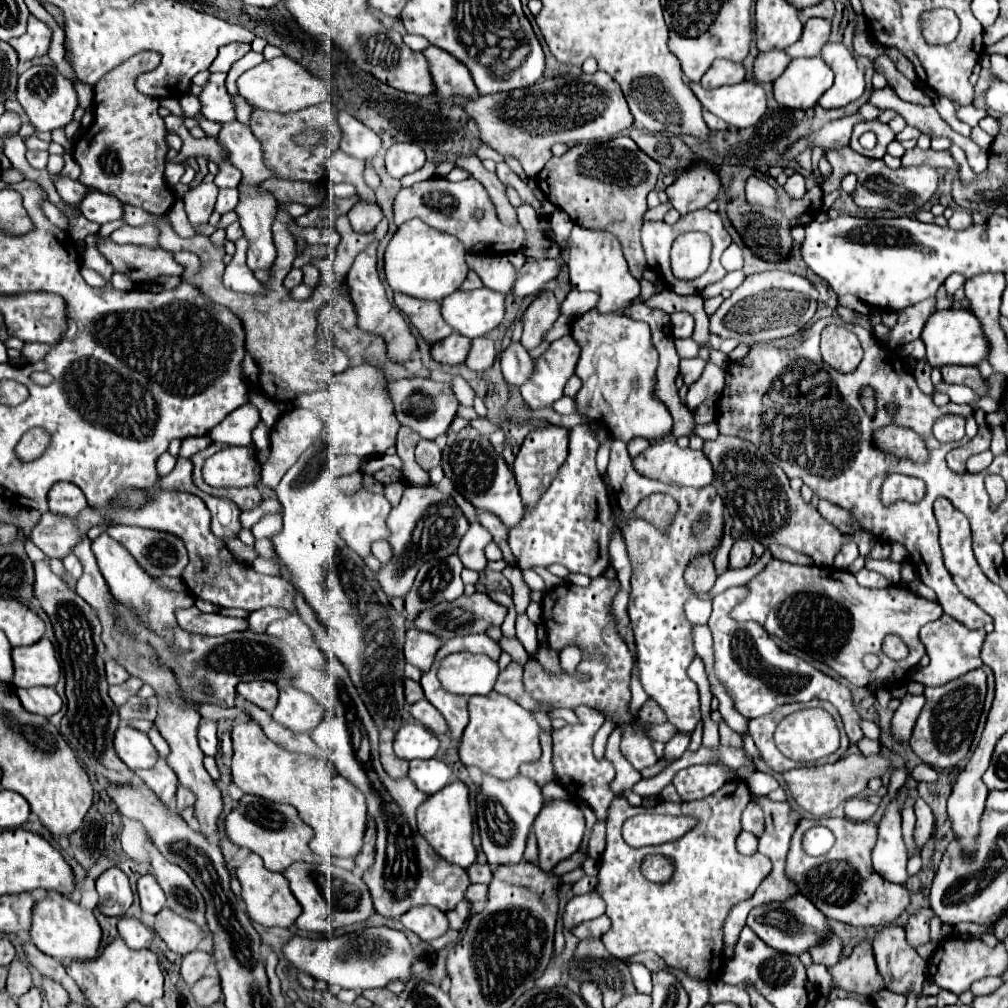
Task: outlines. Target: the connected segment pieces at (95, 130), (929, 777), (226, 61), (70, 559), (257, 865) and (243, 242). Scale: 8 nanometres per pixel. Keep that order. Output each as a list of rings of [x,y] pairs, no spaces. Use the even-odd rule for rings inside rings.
[[[139,52],[97,82],[93,98],[93,124],[79,136],[73,148],[73,158],[81,166],[81,184],[113,194],[123,204],[139,206],[151,214],[165,214],[175,202],[175,194],[163,178],[165,154],[169,146],[165,142],[165,122],[157,114],[159,100],[149,98],[135,88],[135,76],[157,68],[159,60],[161,56],[157,52]]]
[[[919,764],[919,766],[915,766],[915,768],[913,768],[911,778],[915,778],[917,782],[919,782],[919,780],[935,782],[935,780],[937,780],[937,772],[935,772],[931,766],[927,766],[927,764]]]
[[[233,42],[233,44],[221,46],[219,56],[211,64],[209,72],[229,72],[229,68],[233,66],[233,62],[239,60],[241,56],[245,56],[249,50],[251,50],[251,44],[241,44],[241,42]]]
[[[69,554],[69,556],[63,560],[63,566],[65,566],[67,576],[69,576],[67,584],[69,584],[69,588],[73,588],[73,586],[77,584],[77,580],[79,580],[79,566],[81,566],[81,562],[77,560],[75,554]]]
[[[249,854],[247,862],[237,870],[237,878],[241,882],[241,898],[247,908],[247,916],[261,924],[261,926],[283,926],[289,928],[301,914],[301,906],[295,900],[295,896],[289,890],[287,878],[279,872],[271,872],[263,866],[261,858],[257,854]]]
[[[241,238],[235,242],[237,250],[231,258],[231,262],[225,268],[223,274],[223,286],[235,292],[249,292],[249,294],[261,294],[263,286],[261,282],[253,276],[253,272],[249,270],[249,266],[245,264],[245,252],[247,252],[247,238]]]

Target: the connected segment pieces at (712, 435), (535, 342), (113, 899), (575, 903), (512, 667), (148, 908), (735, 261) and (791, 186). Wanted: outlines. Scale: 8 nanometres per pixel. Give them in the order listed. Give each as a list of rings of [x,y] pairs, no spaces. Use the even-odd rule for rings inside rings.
[[[711,422],[711,424],[705,424],[705,426],[697,426],[695,428],[697,436],[701,436],[703,440],[715,440],[719,436],[719,430],[717,430],[717,424]]]
[[[543,290],[523,314],[523,336],[521,344],[531,350],[541,344],[543,334],[553,326],[559,316],[559,302],[553,290]]]
[[[109,868],[97,878],[97,894],[99,894],[97,908],[105,916],[123,916],[133,902],[129,878],[119,868]]]
[[[597,892],[575,896],[573,900],[569,900],[569,904],[565,908],[565,914],[563,914],[565,928],[573,930],[581,922],[599,918],[601,914],[605,914],[605,902],[601,902],[601,896]]]
[[[511,662],[507,666],[507,670],[503,670],[495,682],[495,690],[499,694],[505,694],[509,696],[511,700],[515,700],[517,704],[521,704],[525,710],[543,710],[541,704],[537,704],[523,688],[523,682],[521,682],[521,676],[523,676],[523,666]]]
[[[145,874],[139,878],[137,894],[141,900],[141,910],[145,914],[157,914],[165,904],[165,894],[151,874]]]
[[[729,246],[723,256],[721,256],[721,264],[727,272],[733,272],[733,270],[741,270],[743,268],[743,254],[741,254],[741,248],[739,246]]]
[[[793,174],[793,176],[787,178],[783,188],[791,198],[803,198],[803,194],[805,194],[805,178],[801,174]]]

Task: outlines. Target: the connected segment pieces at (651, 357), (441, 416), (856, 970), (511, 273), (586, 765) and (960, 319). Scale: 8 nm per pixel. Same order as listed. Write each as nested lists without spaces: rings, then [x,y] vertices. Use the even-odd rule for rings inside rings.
[[[589,310],[571,322],[571,334],[581,346],[575,370],[583,382],[575,396],[577,412],[601,422],[613,438],[623,442],[629,442],[635,436],[651,442],[669,436],[673,418],[667,406],[655,396],[655,370],[659,356],[651,344],[649,326],[625,318],[625,314],[597,314],[597,310]]]
[[[413,378],[413,380],[389,380],[389,394],[395,404],[397,420],[409,428],[413,428],[421,438],[435,440],[445,434],[451,426],[459,400],[453,394],[451,382],[435,382],[431,378]]]
[[[859,942],[851,956],[837,962],[837,966],[829,968],[833,974],[835,986],[847,992],[855,992],[859,996],[873,996],[875,992],[885,988],[885,982],[877,970],[871,942]]]
[[[467,254],[465,256],[467,266],[483,280],[487,288],[493,288],[501,294],[511,292],[515,282],[515,268],[507,260],[507,256],[485,256],[485,254]]]
[[[577,706],[575,714],[581,718],[581,724],[567,724],[559,730],[553,730],[553,760],[551,760],[553,770],[557,780],[563,784],[567,792],[583,798],[591,806],[599,822],[607,822],[609,802],[617,798],[617,794],[609,788],[609,784],[615,778],[615,768],[609,760],[601,760],[601,762],[595,760],[591,752],[593,736],[601,728],[601,716],[595,708],[589,708],[589,706]]]
[[[949,308],[949,310],[937,310],[929,316],[929,320],[923,326],[921,340],[927,348],[925,360],[933,368],[941,368],[947,364],[959,364],[959,366],[977,366],[981,360],[987,358],[989,354],[989,342],[983,334],[981,324],[969,310],[959,310],[959,308]]]

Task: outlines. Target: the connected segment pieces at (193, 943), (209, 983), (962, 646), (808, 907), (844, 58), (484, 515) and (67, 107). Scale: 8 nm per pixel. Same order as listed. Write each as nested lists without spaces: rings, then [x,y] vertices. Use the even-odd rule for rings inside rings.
[[[163,908],[155,916],[155,932],[165,940],[171,952],[189,954],[197,950],[199,942],[205,938],[205,932],[199,926],[193,926],[187,918],[181,918],[171,908]]]
[[[205,976],[195,982],[191,992],[197,998],[199,1006],[211,1006],[213,1002],[217,1002],[221,998],[221,982],[217,976]],[[217,990],[219,990],[219,996],[217,996]]]
[[[943,614],[939,620],[929,622],[925,628],[921,628],[919,640],[925,644],[927,656],[931,658],[931,662],[927,668],[915,668],[908,676],[911,681],[921,682],[925,686],[943,686],[951,680],[957,680],[959,676],[967,674],[967,672],[983,666],[981,656],[979,656],[983,640],[985,640],[983,628],[981,630],[969,630],[963,624],[955,622],[955,618]]]
[[[793,894],[789,902],[771,902],[769,906],[753,908],[749,912],[747,924],[757,932],[757,936],[765,944],[769,944],[771,948],[779,952],[787,952],[787,954],[801,954],[817,946],[817,942],[821,942],[821,938],[825,938],[825,934],[829,934],[831,930],[829,920],[803,894]]]
[[[825,44],[821,50],[823,62],[835,72],[835,84],[821,96],[821,108],[841,108],[857,100],[865,90],[863,70],[857,68],[853,54],[843,44]]]
[[[481,510],[481,512],[479,512],[479,522],[491,532],[493,542],[503,550],[505,560],[507,560],[509,564],[515,564],[515,558],[513,558],[513,554],[511,554],[511,550],[509,550],[509,544],[507,544],[507,532],[509,532],[509,528],[507,528],[495,514],[489,514],[487,510]]]
[[[31,66],[19,76],[17,102],[21,104],[23,112],[29,116],[37,132],[51,132],[57,128],[65,128],[73,120],[73,112],[77,108],[77,94],[71,80],[61,76],[55,66]]]

